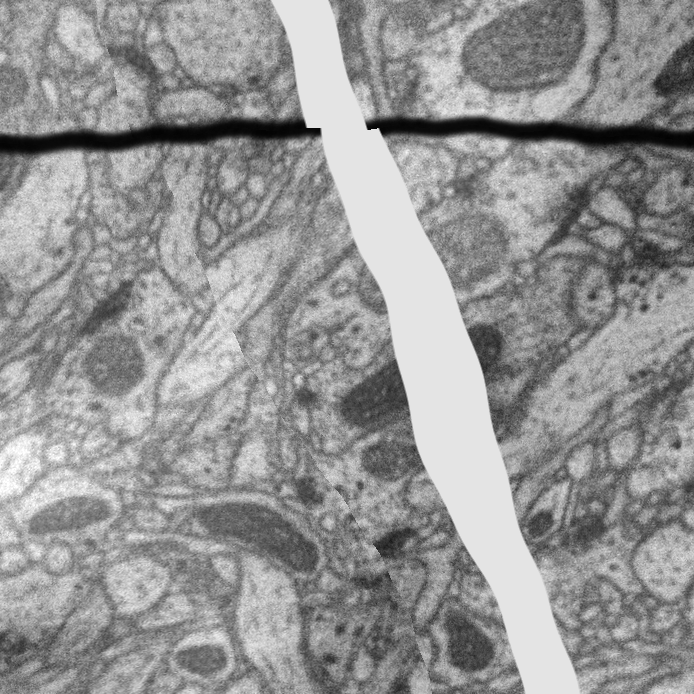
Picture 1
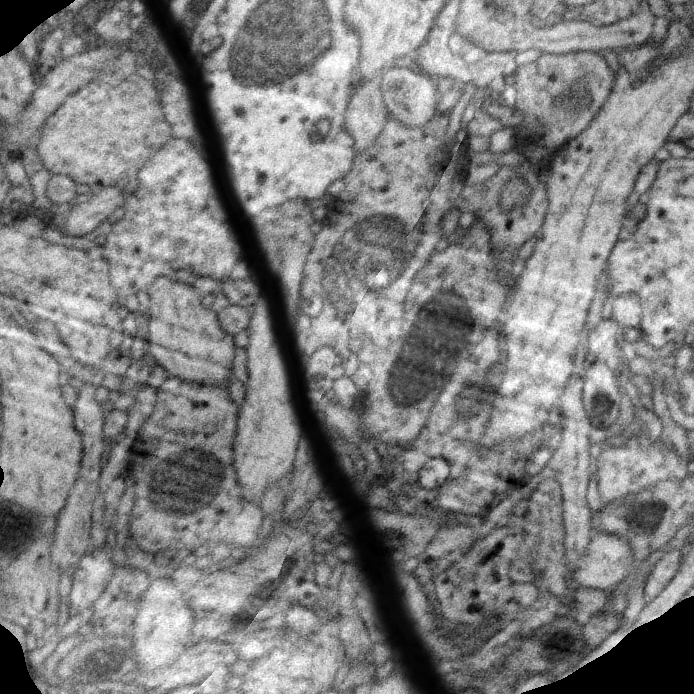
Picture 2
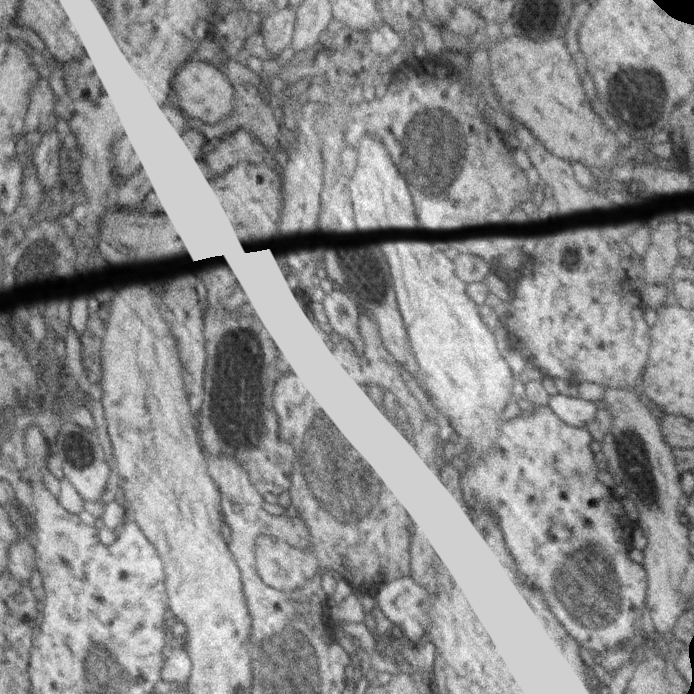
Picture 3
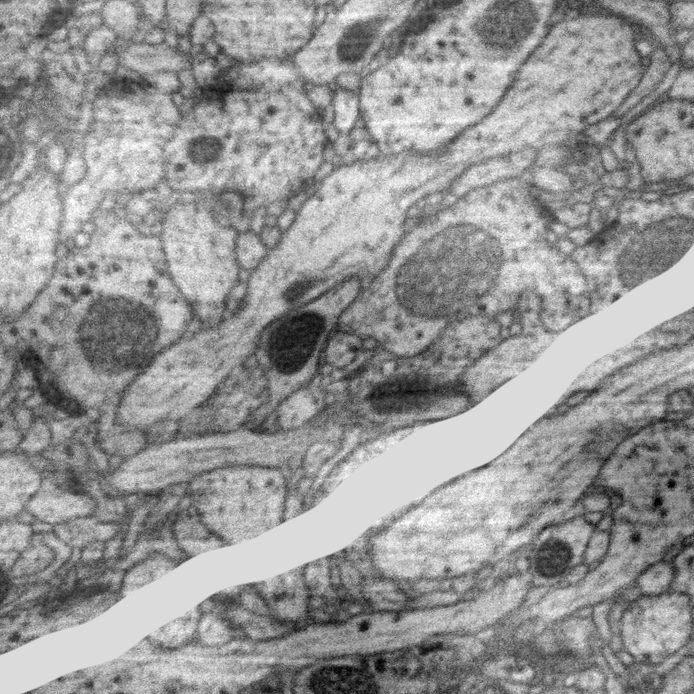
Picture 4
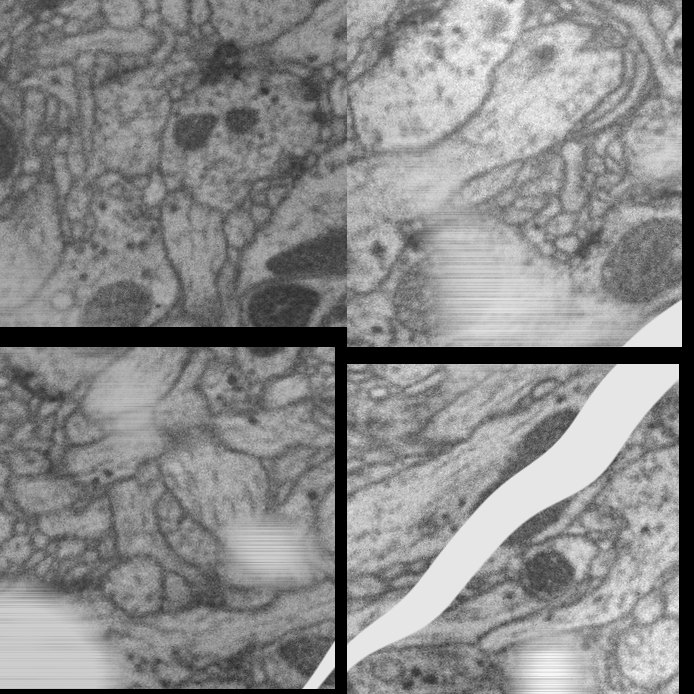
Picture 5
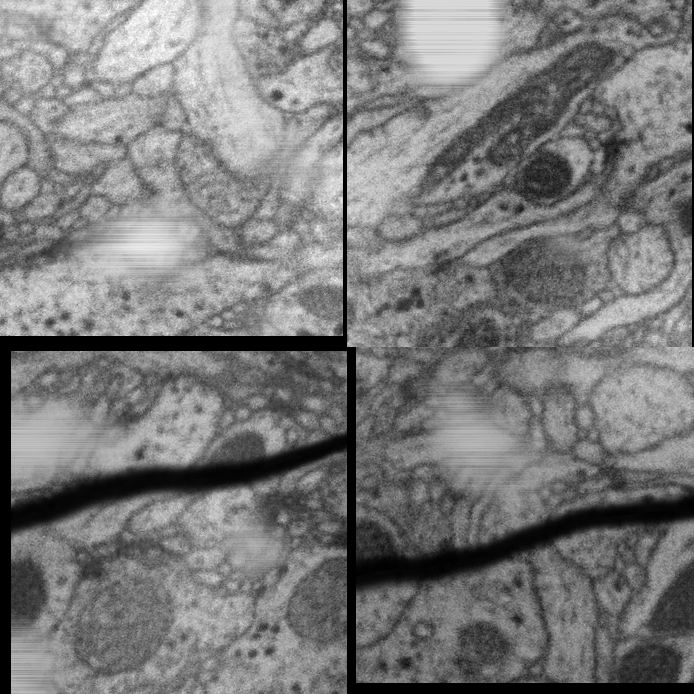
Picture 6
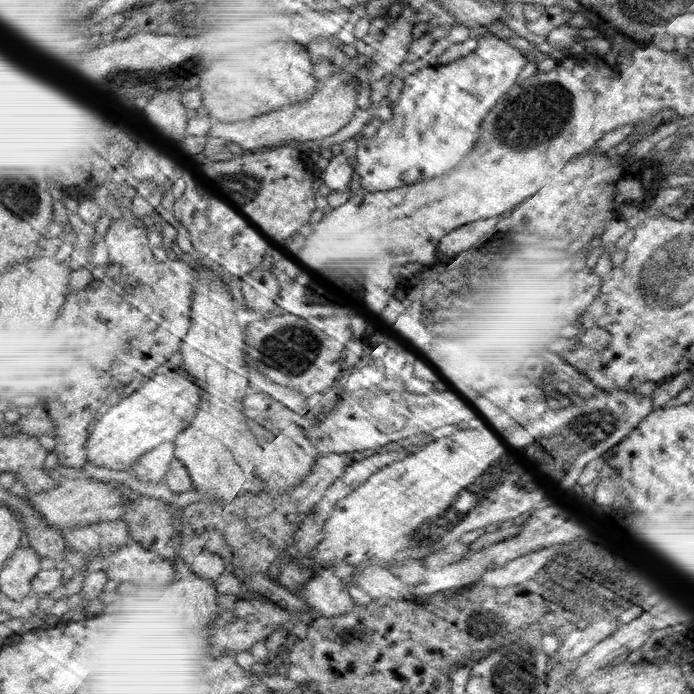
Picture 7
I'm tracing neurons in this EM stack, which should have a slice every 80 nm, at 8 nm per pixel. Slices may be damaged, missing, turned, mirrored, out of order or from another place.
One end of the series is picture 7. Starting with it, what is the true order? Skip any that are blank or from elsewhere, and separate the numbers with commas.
7, 6, 5, 4, 3, 2, 1

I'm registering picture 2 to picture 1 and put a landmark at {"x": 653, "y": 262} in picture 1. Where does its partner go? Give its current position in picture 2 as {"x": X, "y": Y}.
{"x": 552, "y": 143}

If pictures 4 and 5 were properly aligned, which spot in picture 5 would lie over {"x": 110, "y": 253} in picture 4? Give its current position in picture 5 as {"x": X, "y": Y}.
{"x": 111, "y": 243}

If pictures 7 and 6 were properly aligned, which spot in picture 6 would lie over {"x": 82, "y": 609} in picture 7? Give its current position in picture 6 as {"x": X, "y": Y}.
{"x": 83, "y": 235}

